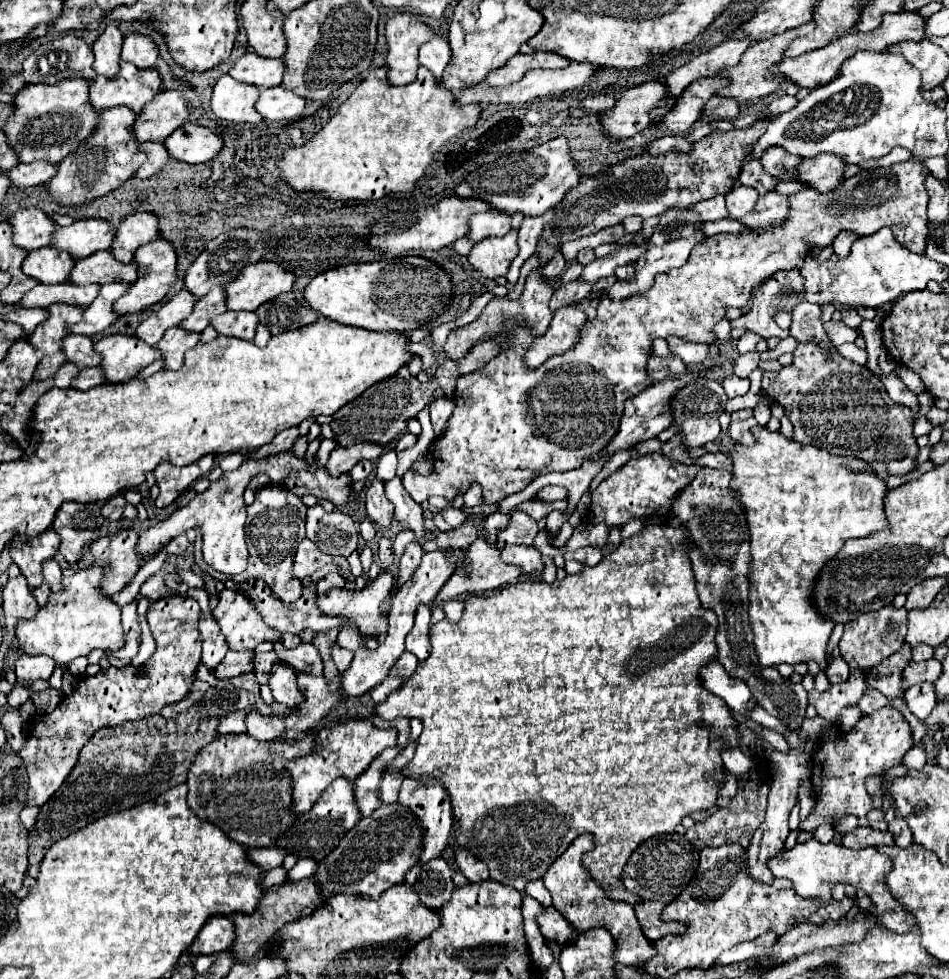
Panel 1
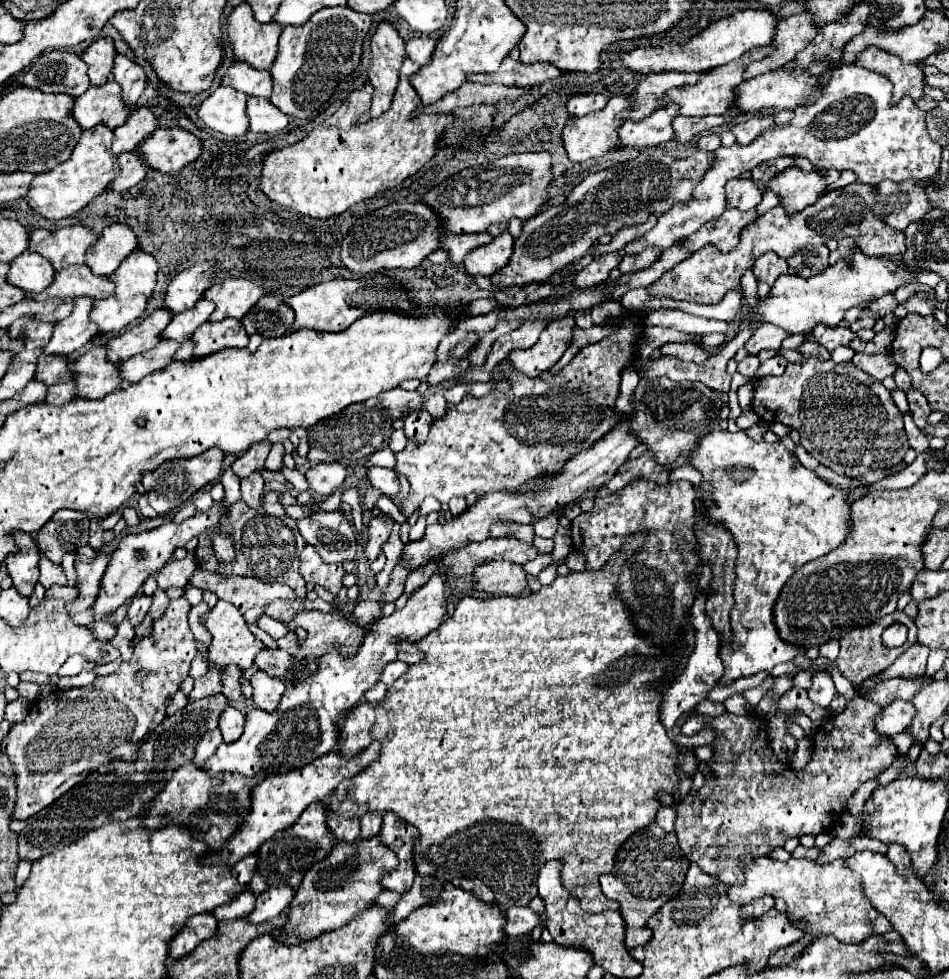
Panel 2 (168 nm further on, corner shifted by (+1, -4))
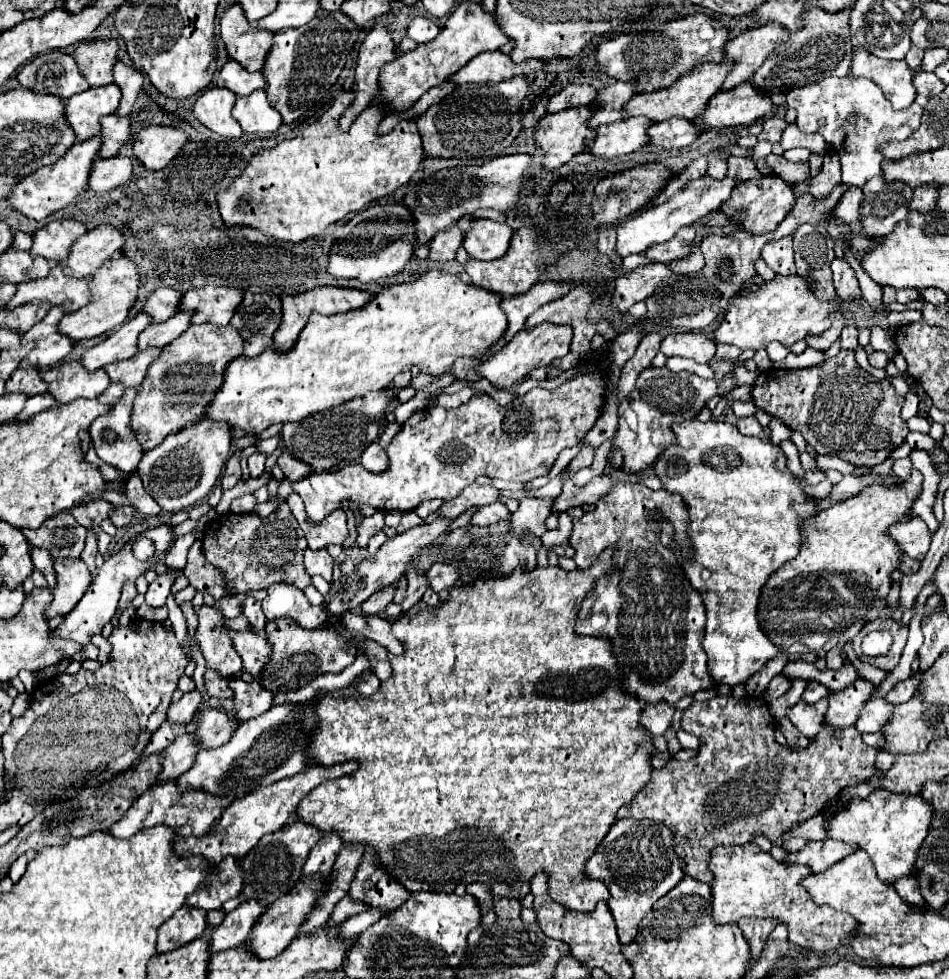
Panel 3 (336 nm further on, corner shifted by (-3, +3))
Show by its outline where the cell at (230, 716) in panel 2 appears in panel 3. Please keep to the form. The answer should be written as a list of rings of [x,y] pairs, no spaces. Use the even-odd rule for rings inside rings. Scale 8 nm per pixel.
[[[203,709],[199,715],[197,737],[203,747],[219,747],[237,731],[239,719],[225,709]]]

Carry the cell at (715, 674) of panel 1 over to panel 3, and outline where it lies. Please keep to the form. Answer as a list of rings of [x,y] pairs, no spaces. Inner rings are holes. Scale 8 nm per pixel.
[[[667,703],[645,705],[643,717],[641,717],[641,725],[645,729],[649,729],[653,735],[663,735],[667,731],[667,727],[671,725],[673,713],[675,713],[673,705],[667,705]]]

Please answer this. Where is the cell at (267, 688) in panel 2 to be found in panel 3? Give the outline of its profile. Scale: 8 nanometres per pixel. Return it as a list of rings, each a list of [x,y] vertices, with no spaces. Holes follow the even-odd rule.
[[[229,679],[229,687],[235,693],[235,711],[239,719],[253,719],[257,715],[263,715],[273,705],[273,693],[265,691],[259,681],[245,683],[243,679]]]

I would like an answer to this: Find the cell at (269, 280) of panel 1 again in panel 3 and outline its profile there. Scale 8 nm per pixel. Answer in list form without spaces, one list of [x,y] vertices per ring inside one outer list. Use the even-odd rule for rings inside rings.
[[[205,285],[199,289],[189,289],[181,297],[181,309],[193,311],[193,323],[215,323],[227,325],[233,311],[241,303],[243,289],[237,287],[215,287]]]

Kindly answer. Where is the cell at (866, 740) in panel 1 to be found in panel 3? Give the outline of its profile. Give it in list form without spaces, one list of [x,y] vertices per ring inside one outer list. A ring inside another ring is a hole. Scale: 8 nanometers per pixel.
[[[717,695],[717,697],[711,697],[709,701],[703,701],[703,703],[693,701],[693,703],[685,709],[685,715],[683,715],[683,719],[681,719],[681,729],[685,729],[685,731],[689,731],[689,733],[693,733],[693,735],[699,737],[701,747],[699,747],[697,757],[691,759],[691,761],[687,761],[687,763],[675,763],[675,761],[671,761],[671,763],[667,763],[661,771],[653,771],[651,781],[649,781],[649,783],[635,795],[635,799],[631,801],[631,809],[629,809],[629,805],[627,805],[627,807],[621,807],[621,811],[619,811],[617,815],[619,815],[619,819],[621,819],[621,817],[629,817],[629,815],[635,817],[635,819],[645,819],[645,817],[647,817],[647,819],[661,821],[661,823],[669,825],[669,827],[673,829],[673,833],[675,833],[675,849],[677,849],[677,855],[683,859],[683,867],[685,867],[683,871],[685,871],[687,875],[693,875],[693,877],[699,879],[699,881],[705,881],[705,883],[713,883],[713,873],[709,871],[709,851],[711,851],[713,847],[717,847],[717,845],[743,845],[743,843],[747,843],[747,841],[751,841],[753,837],[759,837],[759,835],[763,835],[763,837],[767,837],[767,839],[779,839],[779,837],[783,837],[787,831],[791,831],[791,827],[795,827],[795,825],[807,821],[807,819],[813,817],[813,815],[819,815],[819,813],[823,811],[823,807],[825,807],[831,799],[835,799],[845,787],[859,785],[859,783],[871,779],[871,777],[877,773],[877,769],[875,769],[875,749],[863,743],[861,733],[857,731],[855,725],[853,725],[853,727],[845,727],[845,729],[835,729],[835,731],[833,731],[829,725],[823,725],[823,729],[817,733],[817,737],[815,737],[815,739],[811,741],[811,745],[805,747],[805,749],[793,749],[793,747],[789,747],[789,745],[777,743],[777,741],[773,739],[773,719],[771,719],[769,707],[767,707],[767,703],[761,701],[759,697],[735,699],[735,697],[721,697],[721,695]]]

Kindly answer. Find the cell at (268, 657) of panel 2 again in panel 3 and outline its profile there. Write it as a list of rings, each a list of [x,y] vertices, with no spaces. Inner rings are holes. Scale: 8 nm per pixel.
[[[245,631],[245,633],[231,633],[233,645],[237,653],[243,659],[243,669],[249,671],[255,679],[261,679],[261,671],[265,663],[269,663],[269,655],[273,653],[269,647],[269,641],[255,631]]]

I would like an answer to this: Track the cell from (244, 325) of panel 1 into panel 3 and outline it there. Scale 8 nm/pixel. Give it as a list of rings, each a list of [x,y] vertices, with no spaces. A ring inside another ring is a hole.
[[[213,323],[191,325],[181,337],[171,341],[141,383],[141,391],[133,401],[131,427],[143,445],[143,449],[153,449],[163,443],[171,433],[195,423],[203,417],[205,407],[211,403],[217,387],[223,383],[225,365],[243,355],[243,339],[233,327],[217,327]]]

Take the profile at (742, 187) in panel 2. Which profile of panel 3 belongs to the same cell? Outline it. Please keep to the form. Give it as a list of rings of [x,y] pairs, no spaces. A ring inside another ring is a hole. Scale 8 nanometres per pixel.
[[[731,157],[731,159],[729,159],[727,177],[729,177],[729,179],[737,179],[737,181],[749,181],[749,179],[759,179],[759,171],[757,171],[753,159]]]

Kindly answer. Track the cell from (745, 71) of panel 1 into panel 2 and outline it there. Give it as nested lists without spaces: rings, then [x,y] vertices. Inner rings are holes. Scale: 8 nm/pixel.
[[[763,46],[763,48],[755,48],[747,54],[743,54],[743,58],[739,58],[737,62],[729,62],[725,66],[719,66],[719,68],[713,68],[709,72],[705,72],[701,76],[701,80],[693,86],[681,86],[677,90],[669,90],[667,94],[667,104],[677,104],[679,106],[679,116],[711,116],[711,114],[725,114],[725,106],[729,106],[729,98],[733,98],[733,90],[739,86],[739,82],[743,80],[743,72],[745,72],[745,66],[755,62],[755,60],[761,60],[765,58],[767,54],[771,54],[773,46]]]

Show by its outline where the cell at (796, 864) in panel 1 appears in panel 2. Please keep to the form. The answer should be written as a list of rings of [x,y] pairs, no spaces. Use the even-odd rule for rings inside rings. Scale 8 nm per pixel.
[[[765,856],[755,858],[749,864],[741,864],[739,868],[745,874],[745,882],[741,886],[735,884],[727,888],[729,900],[745,906],[763,896],[783,898],[789,908],[789,922],[801,928],[803,934],[833,934],[839,942],[861,944],[869,936],[879,936],[891,930],[889,922],[885,922],[885,918],[881,918],[881,914],[865,902],[865,896],[861,894],[861,878],[845,866],[845,860],[831,862],[829,866],[817,866],[813,860],[789,858],[787,862],[779,862]]]

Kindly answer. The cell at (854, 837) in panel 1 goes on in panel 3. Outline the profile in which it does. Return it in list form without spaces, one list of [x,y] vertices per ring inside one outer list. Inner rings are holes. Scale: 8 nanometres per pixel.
[[[825,839],[825,841],[811,841],[801,851],[791,853],[787,857],[787,863],[799,863],[811,867],[813,873],[821,873],[827,867],[835,865],[849,853],[857,851],[855,847],[849,847],[849,843],[841,843],[839,839]]]

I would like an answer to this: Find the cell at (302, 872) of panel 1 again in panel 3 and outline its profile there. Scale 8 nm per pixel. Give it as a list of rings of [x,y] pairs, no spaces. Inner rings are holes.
[[[249,899],[241,903],[237,909],[225,915],[225,921],[217,927],[213,939],[211,939],[211,953],[223,951],[223,949],[233,949],[241,945],[247,937],[249,931],[253,929],[253,923],[257,923],[257,917],[261,917],[265,911],[265,905],[259,899]]]

